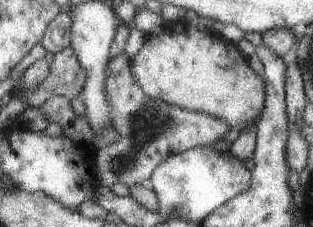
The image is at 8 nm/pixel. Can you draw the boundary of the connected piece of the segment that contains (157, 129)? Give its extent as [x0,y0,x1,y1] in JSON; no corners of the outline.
[94,65,229,188]

